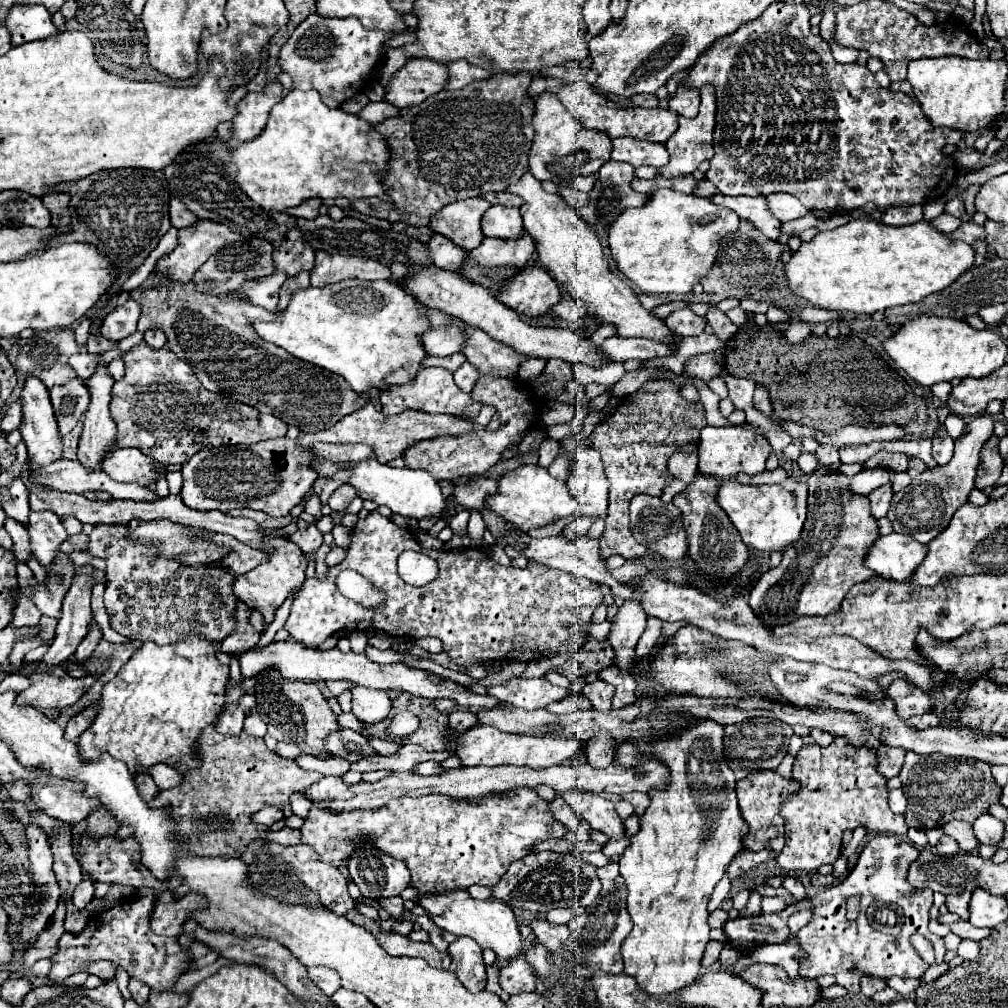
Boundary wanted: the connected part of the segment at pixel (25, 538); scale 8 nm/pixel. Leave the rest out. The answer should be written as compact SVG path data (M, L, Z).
M6 519L4 529L10 533L10 537L12 537L12 541L14 541L12 551L14 551L16 559L22 561L22 563L28 563L28 559L30 559L30 555L32 555L32 553L30 553L30 535L28 535L28 529L26 529L22 523L14 521L14 519Z

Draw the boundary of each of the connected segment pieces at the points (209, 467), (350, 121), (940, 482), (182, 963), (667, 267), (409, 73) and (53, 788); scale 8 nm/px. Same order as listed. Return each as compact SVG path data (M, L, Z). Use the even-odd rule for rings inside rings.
M294 439L258 441L252 445L218 445L206 447L182 465L184 485L180 491L182 501L196 511L232 511L240 507L256 509L272 517L288 515L298 505L306 491L312 489L318 473L310 467L308 459L298 459Z
M298 89L286 93L282 101L272 107L268 125L260 137L234 147L234 163L238 167L240 189L264 209L280 213L312 197L318 199L336 199L336 195L346 199L378 197L392 203L382 189L382 179L388 171L388 161L390 149L386 145L386 139L384 135L374 131L372 123L358 119L356 115L350 115L342 109L326 107L318 91L298 91Z
M988 415L976 417L972 423L966 425L964 435L960 439L956 439L954 455L946 465L938 465L938 467L928 469L926 473L914 477L906 489L902 489L900 493L896 493L892 497L886 517L890 519L894 533L910 535L918 543L926 545L948 527L954 511L968 501L968 495L974 489L978 453L980 453L982 445L986 443L986 439L992 435L992 429L994 429L992 417L988 417Z
M138 889L138 895L130 901L118 903L106 911L90 917L88 925L80 933L64 933L58 943L58 953L52 957L50 979L62 983L68 975L86 971L86 963L108 959L126 969L126 973L154 991L172 991L178 977L190 971L190 951L178 943L176 937L160 937L150 929L150 913L156 905L156 891Z
M658 189L642 207L624 209L608 229L608 247L620 273L646 295L684 295L708 273L724 235L738 229L738 215L708 199Z
M410 59L398 69L388 85L384 101L394 107L410 107L422 103L426 97L442 91L448 81L448 67L430 59Z
M40 771L38 781L30 785L32 801L50 817L64 823L78 823L86 819L94 809L102 807L96 797L86 797L80 783L50 777L50 773Z

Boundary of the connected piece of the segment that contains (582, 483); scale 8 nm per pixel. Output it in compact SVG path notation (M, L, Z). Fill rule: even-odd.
M566 437L564 447L570 455L570 493L580 505L582 515L592 515L604 519L608 511L608 483L602 473L600 453L588 443L578 441L576 437Z

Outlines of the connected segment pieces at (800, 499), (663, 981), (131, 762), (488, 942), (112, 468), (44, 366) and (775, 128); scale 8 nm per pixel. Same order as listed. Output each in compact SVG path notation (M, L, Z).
M786 479L778 485L742 485L738 481L724 481L718 487L716 503L726 511L742 541L756 551L782 551L788 543L794 543L806 519L808 485L802 481Z
M706 719L706 721L696 721L692 727L686 729L686 733L682 733L680 739L664 739L664 741L656 741L652 745L646 747L646 751L654 753L660 761L664 761L670 769L670 777L672 777L672 783L670 783L670 789L666 789L666 793L648 793L650 795L650 807L646 809L646 813L640 817L640 831L630 839L630 847L624 851L624 855L620 857L618 865L620 865L620 875L626 879L626 885L628 885L628 899L626 899L626 907L628 907L628 913L630 913L630 919L632 919L632 931L630 935L622 941L622 957L624 957L624 971L628 975L632 975L638 983L638 987L642 991L646 991L648 995L670 995L670 993L676 993L680 991L682 987L690 985L696 981L698 973L700 973L700 961L704 957L704 949L706 949L706 943L710 941L710 927L708 927L708 901L712 897L712 891L716 887L716 883L722 879L722 875L726 873L726 867L728 863L734 859L734 855L742 849L742 841L744 841L744 835L748 833L748 825L742 821L740 813L738 813L738 801L736 801L736 791L734 791L734 785L736 785L736 779L734 779L734 773L728 769L724 757L722 757L722 729L724 725L712 721L712 719Z
M190 635L186 641L180 641L180 643L174 643L174 645L154 645L154 643L142 643L142 647L128 659L128 663L116 673L116 677L104 685L104 691L102 691L102 709L98 711L98 717L94 719L92 727L86 729L80 737L78 737L78 753L80 753L80 759L82 761L100 761L102 753L110 753L114 759L120 759L124 761L128 767L130 767L130 773L132 775L138 775L140 767L144 769L150 769L152 765L156 763L166 763L168 767L176 769L178 773L184 773L184 771L190 771L190 769L198 769L202 765L202 759L198 755L198 739L200 739L200 733L202 729L206 729L208 725L212 725L218 717L218 713L222 711L224 707L224 695L226 695L226 681L228 681L228 667L226 665L220 665L216 655L214 655L214 643L198 637L198 635Z
M454 889L444 895L418 893L416 903L428 913L428 917L436 923L438 929L454 933L458 937L464 935L474 939L482 949L492 949L500 961L516 957L516 953L522 949L522 939L520 939L514 911L504 901L498 901L498 899L478 901L478 899L472 899L466 889Z
M114 449L106 461L104 471L120 483L138 483L148 487L160 479L160 471L152 457L140 453L138 449Z
M72 329L36 331L34 335L36 345L24 345L16 359L16 369L22 375L36 375L48 389L78 377L68 365L68 357L86 347L76 343Z
M772 3L768 9L762 13L762 17L742 25L738 31L730 33L728 37L722 37L714 41L690 67L690 73L680 81L680 87L690 87L690 89L702 89L706 85L714 87L716 93L716 129L714 129L714 157L710 159L710 171L706 173L706 179L712 181L720 193L724 195L750 195L750 197L766 197L774 191L786 191L802 201L802 205L808 211L820 209L832 215L844 213L844 211L854 211L862 207L864 203L876 203L878 209L886 209L890 205L898 203L928 203L932 199L938 199L946 195L950 185L954 183L954 161L942 153L944 145L956 145L960 141L960 133L954 129L942 129L934 127L930 119L924 115L920 105L908 97L906 93L884 89L876 85L874 73L868 67L862 67L858 63L852 65L842 65L832 57L830 45L814 35L810 31L810 9L806 5L788 5L788 3Z

